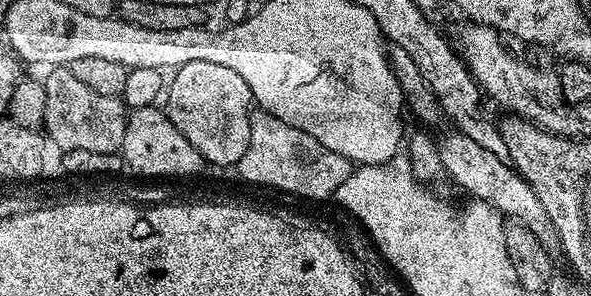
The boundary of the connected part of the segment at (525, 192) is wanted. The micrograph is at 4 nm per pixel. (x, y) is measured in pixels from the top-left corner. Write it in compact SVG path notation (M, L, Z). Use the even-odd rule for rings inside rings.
M460 133L452 134L437 144L442 172L446 176L449 174L466 191L466 196L491 204L506 220L522 223L538 238L544 249L550 253L556 252L559 247L557 230L529 182L506 160L495 157L491 149L483 149L479 141L471 141L471 137Z

